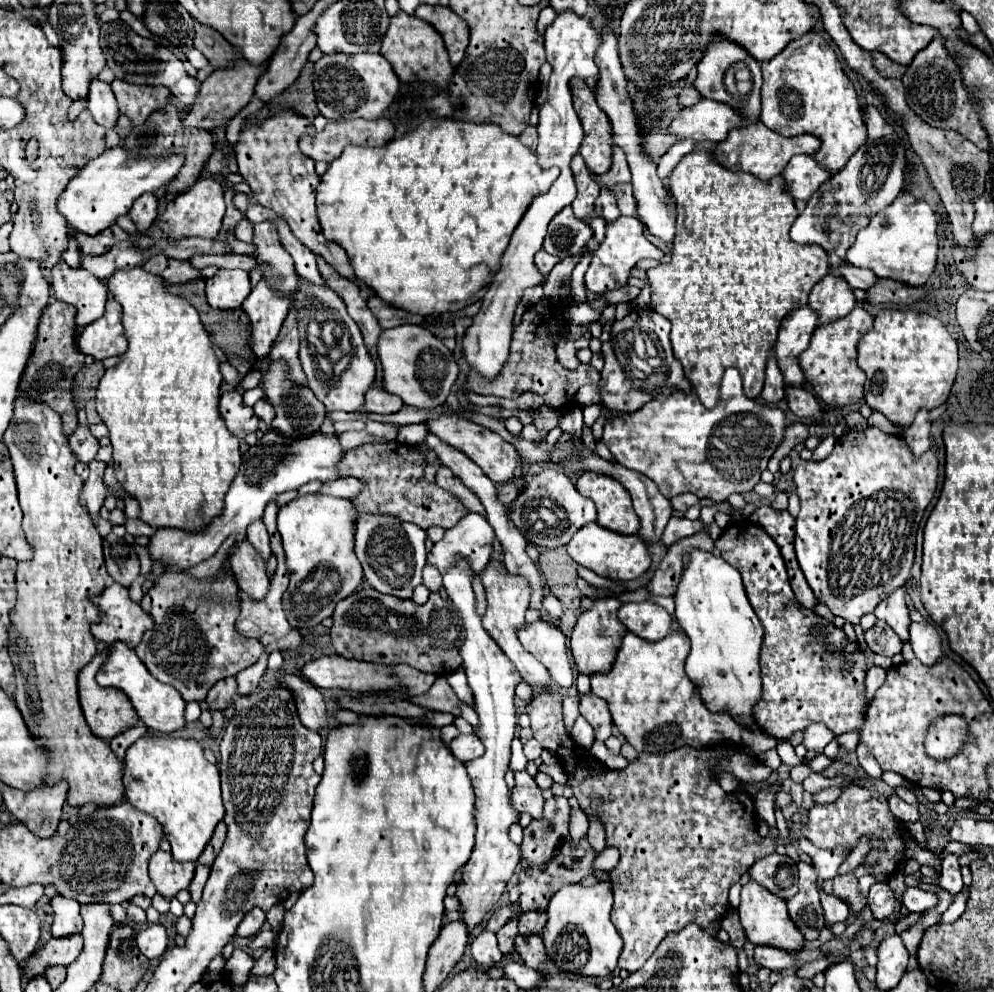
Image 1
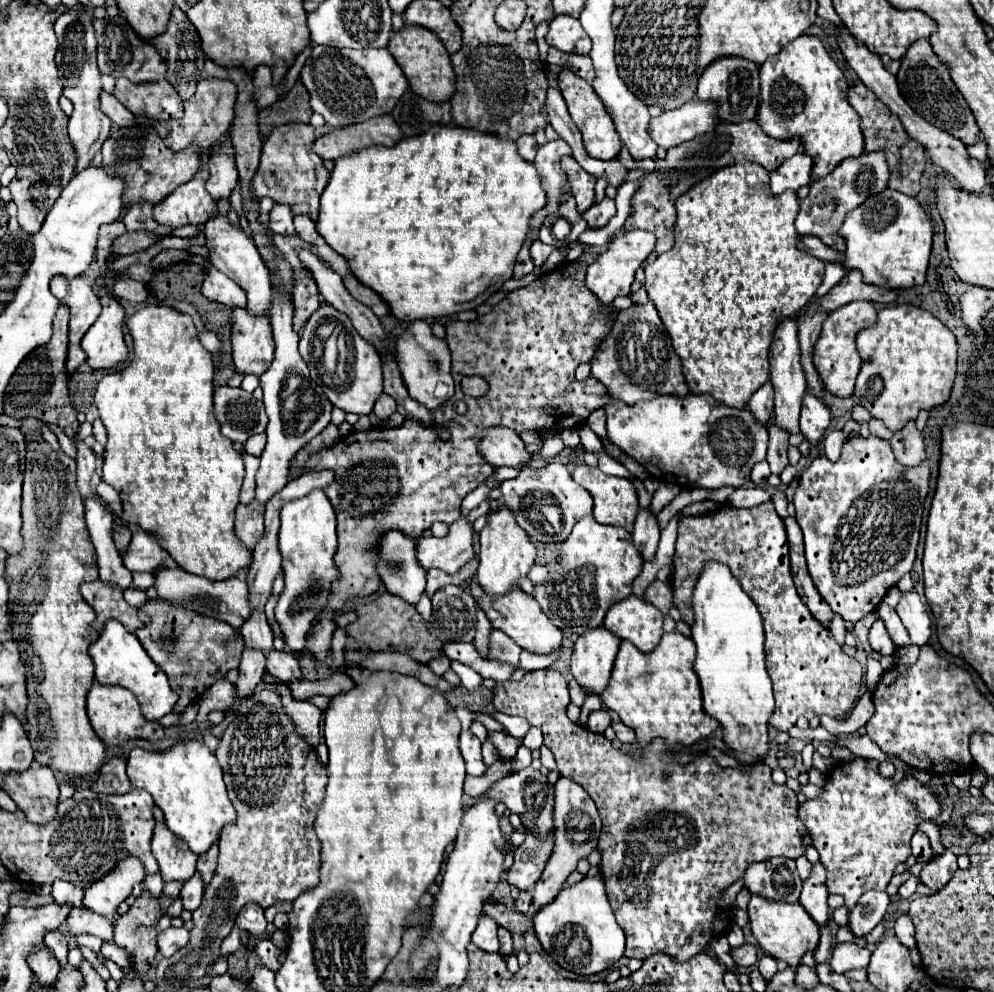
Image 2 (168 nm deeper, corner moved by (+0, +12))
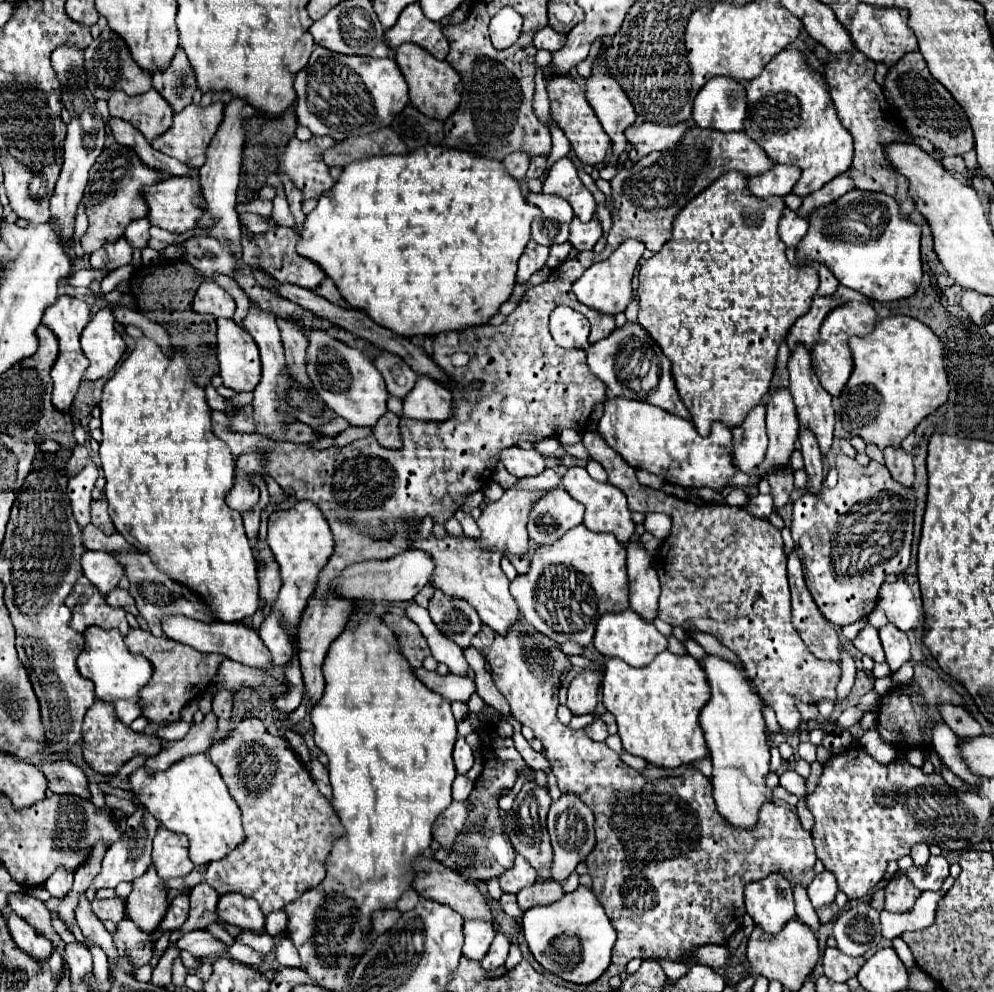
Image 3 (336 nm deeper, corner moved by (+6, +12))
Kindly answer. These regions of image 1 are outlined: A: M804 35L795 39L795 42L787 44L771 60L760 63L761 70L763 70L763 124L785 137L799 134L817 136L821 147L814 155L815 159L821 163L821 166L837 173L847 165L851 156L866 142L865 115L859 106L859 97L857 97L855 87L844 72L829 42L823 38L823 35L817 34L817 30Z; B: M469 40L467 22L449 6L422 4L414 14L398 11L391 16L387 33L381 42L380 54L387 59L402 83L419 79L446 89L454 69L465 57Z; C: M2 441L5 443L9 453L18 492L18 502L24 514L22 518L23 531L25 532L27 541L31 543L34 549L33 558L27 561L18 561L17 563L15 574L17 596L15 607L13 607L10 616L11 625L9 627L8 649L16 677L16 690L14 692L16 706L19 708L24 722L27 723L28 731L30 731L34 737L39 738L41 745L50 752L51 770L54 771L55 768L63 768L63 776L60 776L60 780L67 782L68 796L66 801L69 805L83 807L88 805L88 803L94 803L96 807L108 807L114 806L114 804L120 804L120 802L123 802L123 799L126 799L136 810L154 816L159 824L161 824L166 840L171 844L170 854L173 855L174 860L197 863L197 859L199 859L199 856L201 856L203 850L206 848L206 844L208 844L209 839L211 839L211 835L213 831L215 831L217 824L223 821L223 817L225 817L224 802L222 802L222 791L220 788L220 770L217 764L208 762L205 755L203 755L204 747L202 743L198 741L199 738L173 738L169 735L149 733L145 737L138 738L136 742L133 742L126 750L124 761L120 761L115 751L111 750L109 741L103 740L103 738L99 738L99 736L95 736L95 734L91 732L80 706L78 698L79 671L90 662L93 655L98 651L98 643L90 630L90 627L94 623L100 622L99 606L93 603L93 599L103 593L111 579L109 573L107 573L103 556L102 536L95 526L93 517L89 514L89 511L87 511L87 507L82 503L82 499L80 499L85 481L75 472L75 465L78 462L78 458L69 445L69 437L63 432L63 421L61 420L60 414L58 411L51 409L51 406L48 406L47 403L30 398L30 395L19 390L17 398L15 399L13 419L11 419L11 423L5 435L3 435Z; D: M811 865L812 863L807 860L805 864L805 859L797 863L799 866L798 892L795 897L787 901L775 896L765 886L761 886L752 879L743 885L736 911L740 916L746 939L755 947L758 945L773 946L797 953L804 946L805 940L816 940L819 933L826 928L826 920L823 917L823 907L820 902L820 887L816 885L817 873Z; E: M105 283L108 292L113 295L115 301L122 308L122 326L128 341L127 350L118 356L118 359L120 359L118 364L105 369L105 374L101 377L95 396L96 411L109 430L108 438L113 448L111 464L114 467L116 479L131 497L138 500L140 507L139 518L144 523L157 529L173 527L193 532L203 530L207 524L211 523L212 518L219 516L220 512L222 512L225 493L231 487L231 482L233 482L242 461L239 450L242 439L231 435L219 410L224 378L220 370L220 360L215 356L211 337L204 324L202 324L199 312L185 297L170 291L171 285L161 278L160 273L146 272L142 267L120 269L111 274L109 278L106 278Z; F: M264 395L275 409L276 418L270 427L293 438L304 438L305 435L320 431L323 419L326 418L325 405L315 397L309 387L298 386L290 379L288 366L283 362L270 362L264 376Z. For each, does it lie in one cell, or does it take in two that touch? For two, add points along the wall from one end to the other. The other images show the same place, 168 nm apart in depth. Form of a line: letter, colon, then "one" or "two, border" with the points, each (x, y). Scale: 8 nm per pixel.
A: one
B: two, border (413, 16), (420, 17), (426, 21), (442, 37), (448, 60), (454, 68)
C: two, border (124, 761), (122, 784), (126, 798)
D: two, border (786, 901), (788, 916), (804, 940)
E: one
F: one

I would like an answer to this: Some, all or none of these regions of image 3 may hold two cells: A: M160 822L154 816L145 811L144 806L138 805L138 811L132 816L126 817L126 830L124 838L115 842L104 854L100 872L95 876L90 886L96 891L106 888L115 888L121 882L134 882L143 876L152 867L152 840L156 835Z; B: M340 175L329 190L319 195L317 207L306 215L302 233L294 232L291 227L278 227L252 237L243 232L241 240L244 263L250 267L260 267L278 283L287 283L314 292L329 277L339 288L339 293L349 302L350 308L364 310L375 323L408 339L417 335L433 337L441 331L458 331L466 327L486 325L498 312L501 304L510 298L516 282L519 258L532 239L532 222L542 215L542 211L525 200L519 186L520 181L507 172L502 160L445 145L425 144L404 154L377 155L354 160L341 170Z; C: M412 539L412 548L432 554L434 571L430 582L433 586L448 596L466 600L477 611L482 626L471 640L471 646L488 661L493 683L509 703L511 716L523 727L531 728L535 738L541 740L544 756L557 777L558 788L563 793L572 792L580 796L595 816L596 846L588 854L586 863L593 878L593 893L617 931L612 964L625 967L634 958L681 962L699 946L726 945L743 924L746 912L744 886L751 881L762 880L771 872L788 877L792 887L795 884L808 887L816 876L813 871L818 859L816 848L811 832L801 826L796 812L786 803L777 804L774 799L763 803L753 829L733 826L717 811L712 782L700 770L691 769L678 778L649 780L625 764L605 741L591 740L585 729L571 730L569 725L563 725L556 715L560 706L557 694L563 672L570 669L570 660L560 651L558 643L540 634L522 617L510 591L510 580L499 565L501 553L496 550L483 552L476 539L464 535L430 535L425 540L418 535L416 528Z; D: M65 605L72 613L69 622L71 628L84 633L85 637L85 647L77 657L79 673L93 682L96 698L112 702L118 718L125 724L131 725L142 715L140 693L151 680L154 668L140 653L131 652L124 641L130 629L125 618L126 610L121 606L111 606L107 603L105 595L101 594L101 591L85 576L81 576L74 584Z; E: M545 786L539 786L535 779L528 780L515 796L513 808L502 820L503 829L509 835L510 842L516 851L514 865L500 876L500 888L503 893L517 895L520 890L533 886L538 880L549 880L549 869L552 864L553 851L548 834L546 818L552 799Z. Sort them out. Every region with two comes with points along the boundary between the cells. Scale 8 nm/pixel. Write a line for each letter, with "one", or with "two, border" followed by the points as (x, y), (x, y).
A: one
B: two, border (300, 233), (295, 247), (296, 250), (314, 261), (327, 276)
C: two, border (523, 618), (506, 636), (501, 636), (486, 625), (482, 625)
D: two, border (83, 632), (91, 625), (105, 629), (114, 627), (123, 637)
E: two, border (516, 853), (520, 853), (527, 860), (537, 872), (539, 879)

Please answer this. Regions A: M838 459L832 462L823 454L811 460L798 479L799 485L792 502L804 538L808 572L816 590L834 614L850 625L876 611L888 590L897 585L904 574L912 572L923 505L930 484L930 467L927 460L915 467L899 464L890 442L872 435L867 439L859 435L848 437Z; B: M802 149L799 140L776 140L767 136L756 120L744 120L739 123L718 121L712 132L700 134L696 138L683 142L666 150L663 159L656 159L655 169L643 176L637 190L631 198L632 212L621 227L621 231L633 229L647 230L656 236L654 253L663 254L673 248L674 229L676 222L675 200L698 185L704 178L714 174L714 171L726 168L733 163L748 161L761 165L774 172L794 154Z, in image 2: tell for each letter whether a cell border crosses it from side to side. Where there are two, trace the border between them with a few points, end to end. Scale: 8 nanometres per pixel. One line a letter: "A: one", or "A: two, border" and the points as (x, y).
A: one
B: one

